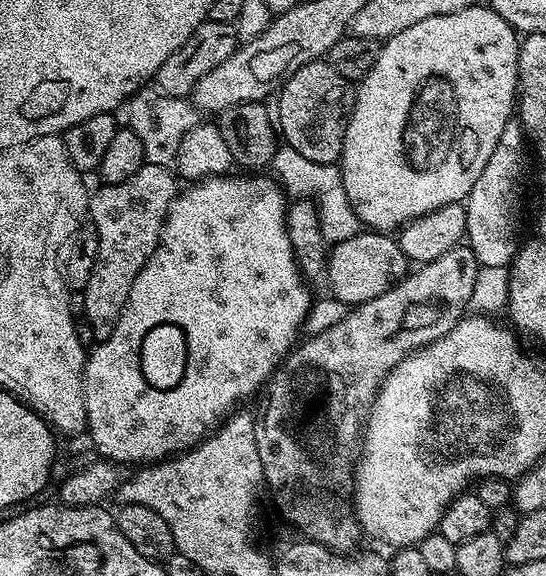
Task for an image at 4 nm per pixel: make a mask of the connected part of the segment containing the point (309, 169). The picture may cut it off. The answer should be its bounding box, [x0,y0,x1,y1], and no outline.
[272,143,363,246]

